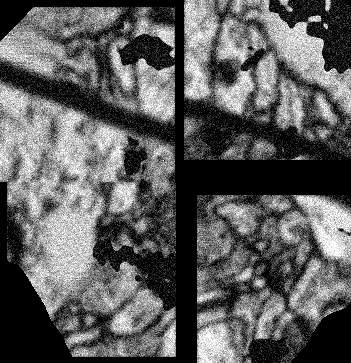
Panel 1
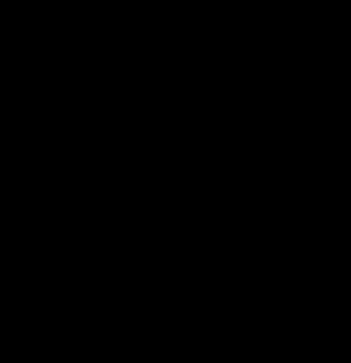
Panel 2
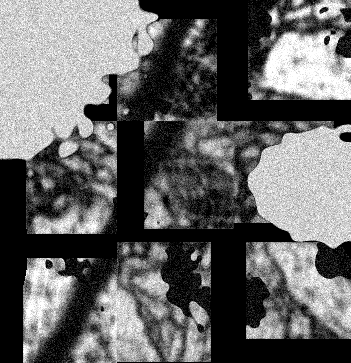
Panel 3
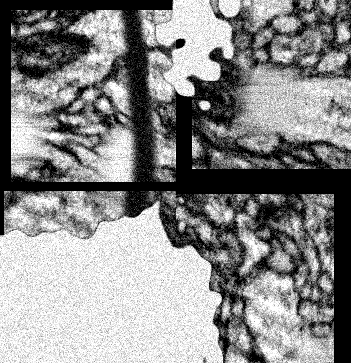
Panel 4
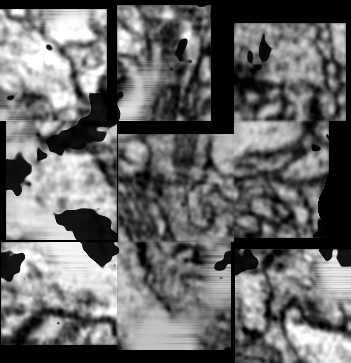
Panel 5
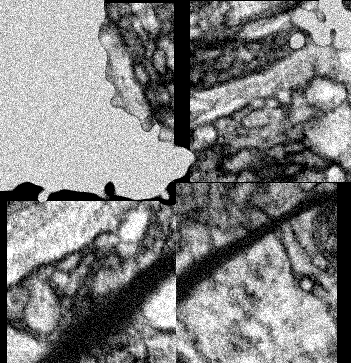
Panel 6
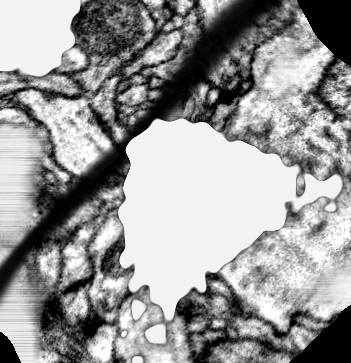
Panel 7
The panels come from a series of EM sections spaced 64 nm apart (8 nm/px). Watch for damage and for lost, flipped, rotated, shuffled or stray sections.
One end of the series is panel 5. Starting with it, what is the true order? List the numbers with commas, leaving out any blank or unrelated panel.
5, 7, 1, 3, 4, 6

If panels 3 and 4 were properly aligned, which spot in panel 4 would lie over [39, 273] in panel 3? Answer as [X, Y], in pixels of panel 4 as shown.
[11, 223]

